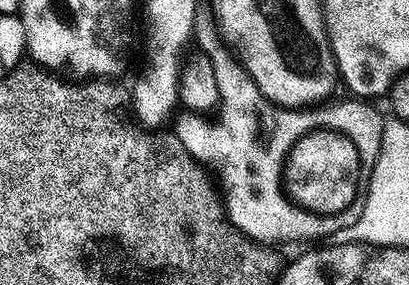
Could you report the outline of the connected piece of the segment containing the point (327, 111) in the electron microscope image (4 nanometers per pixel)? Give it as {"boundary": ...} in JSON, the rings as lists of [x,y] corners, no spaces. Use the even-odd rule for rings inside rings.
{"boundary":[[[214,25],[198,27],[197,46],[198,42],[198,49],[213,64],[223,119],[220,122],[209,122],[202,113],[185,112],[173,127],[173,133],[200,166],[219,173],[218,185],[221,187],[227,219],[241,233],[264,244],[279,244],[275,243],[279,241],[315,244],[330,239],[341,232],[341,228],[352,226],[365,208],[366,190],[381,152],[385,114],[375,104],[355,96],[346,96],[340,102],[327,100],[314,108],[278,106],[259,91],[243,65],[223,45]],[[318,129],[344,134],[353,142],[360,156],[360,189],[353,197],[353,202],[336,214],[314,214],[296,205],[285,193],[281,181],[288,154],[298,144],[299,138]]]}

